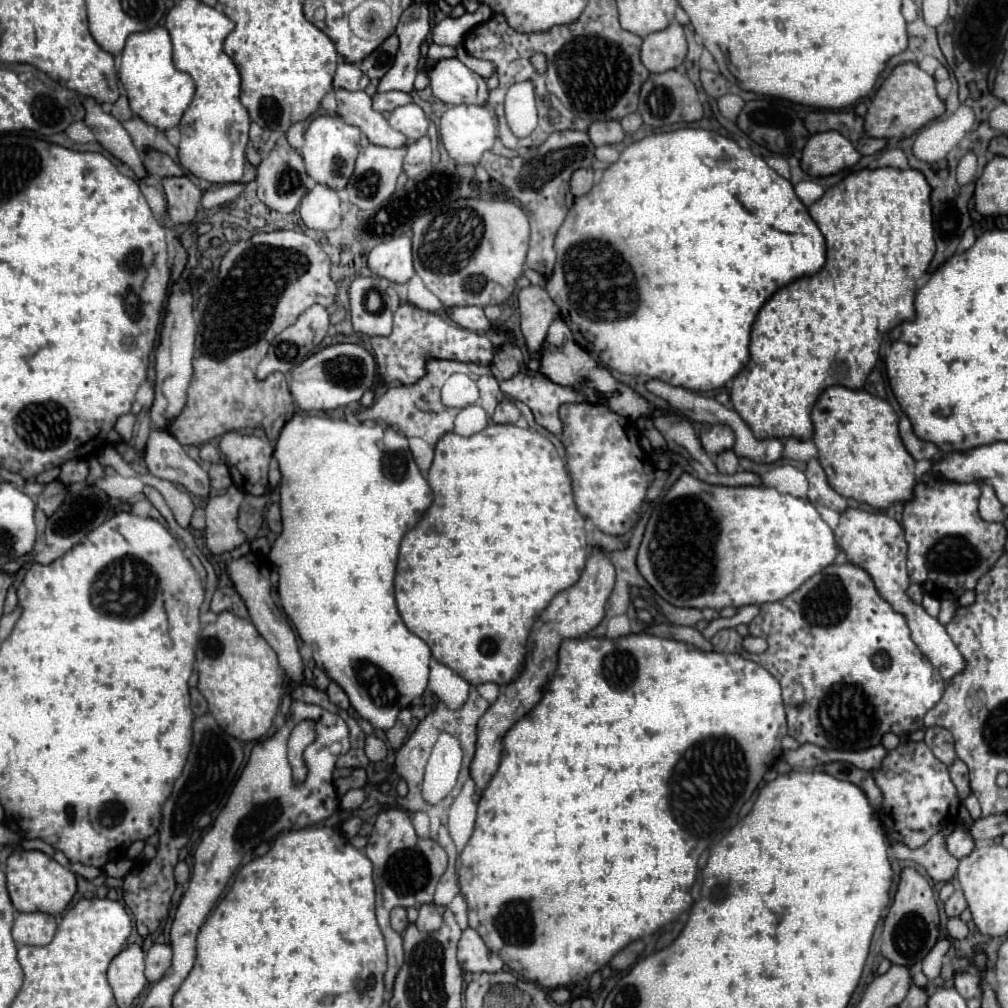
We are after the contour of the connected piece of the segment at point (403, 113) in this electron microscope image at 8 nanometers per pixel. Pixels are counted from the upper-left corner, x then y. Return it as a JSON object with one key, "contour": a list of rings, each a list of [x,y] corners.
{"contour":[[[415,103],[397,107],[389,115],[389,125],[415,141],[427,133],[427,117],[421,111],[421,107],[417,107]]]}

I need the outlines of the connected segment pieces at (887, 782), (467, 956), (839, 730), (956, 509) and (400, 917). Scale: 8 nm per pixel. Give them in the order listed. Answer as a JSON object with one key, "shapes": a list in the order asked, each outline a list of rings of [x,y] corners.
{"shapes":[[[[925,741],[901,743],[899,747],[891,749],[885,755],[881,767],[871,773],[875,785],[883,793],[879,819],[883,823],[883,835],[887,837],[889,845],[903,843],[909,849],[919,849],[947,823],[955,821],[959,809],[955,785],[949,779],[947,765],[937,761]]],[[[473,929],[463,931],[457,959],[461,969],[471,973],[497,973],[503,969],[503,961],[485,947],[481,937]]],[[[851,563],[831,565],[831,567],[823,569],[823,571],[819,571],[817,575],[813,575],[809,581],[805,581],[789,597],[785,597],[781,601],[775,601],[775,603],[765,603],[761,607],[763,607],[761,615],[759,615],[759,619],[755,617],[749,623],[749,631],[751,631],[751,635],[763,637],[769,643],[769,647],[761,655],[749,655],[749,659],[759,663],[761,667],[765,667],[781,683],[783,703],[785,703],[785,711],[787,711],[787,735],[795,737],[799,743],[813,743],[813,745],[819,745],[819,747],[825,747],[825,749],[859,751],[859,749],[867,749],[867,747],[879,745],[881,735],[887,733],[887,731],[893,731],[893,733],[901,735],[901,733],[911,733],[915,729],[923,729],[923,717],[925,717],[925,713],[929,709],[933,709],[939,703],[939,699],[943,695],[943,689],[945,689],[945,681],[943,681],[941,673],[925,659],[925,655],[913,643],[913,639],[909,635],[909,627],[905,623],[905,617],[895,613],[891,609],[891,605],[879,597],[877,589],[873,587],[871,577],[861,567],[851,565]]],[[[923,475],[913,491],[913,499],[905,503],[903,509],[903,529],[909,543],[907,553],[907,571],[913,583],[919,583],[927,593],[939,595],[937,599],[957,599],[963,591],[975,589],[981,575],[985,575],[997,557],[1003,553],[1007,529],[1001,523],[987,523],[977,513],[981,489],[977,483],[951,483],[941,481],[931,475]]],[[[403,907],[393,909],[393,913],[391,913],[391,927],[393,927],[397,933],[403,933],[407,925],[409,925],[409,923],[407,923],[407,913],[405,913],[405,909],[403,909]]]]}

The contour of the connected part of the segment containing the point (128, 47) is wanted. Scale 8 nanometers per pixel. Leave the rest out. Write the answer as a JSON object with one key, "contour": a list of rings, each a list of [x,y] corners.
{"contour":[[[155,27],[151,31],[129,35],[129,41],[125,43],[121,59],[123,61],[121,61],[119,75],[125,85],[133,115],[137,115],[147,125],[155,127],[161,133],[177,127],[195,95],[195,83],[187,73],[177,71],[173,67],[171,39],[167,29]]]}

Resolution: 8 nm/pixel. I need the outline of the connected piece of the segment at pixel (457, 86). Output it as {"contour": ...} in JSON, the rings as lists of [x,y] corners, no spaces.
{"contour":[[[439,59],[427,75],[431,79],[433,95],[443,103],[483,105],[489,97],[487,83],[459,59]]]}

